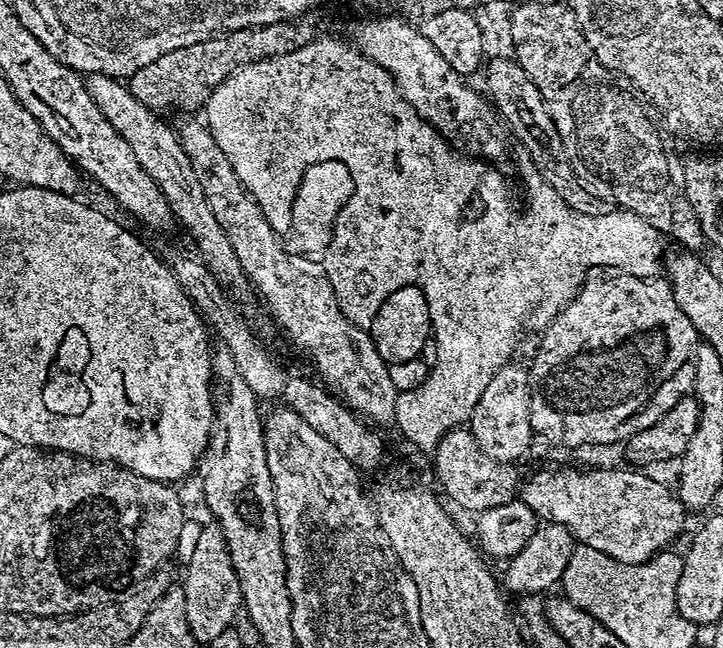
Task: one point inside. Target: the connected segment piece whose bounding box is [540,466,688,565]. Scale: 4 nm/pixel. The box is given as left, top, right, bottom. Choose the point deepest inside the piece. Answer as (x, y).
(636, 516)

